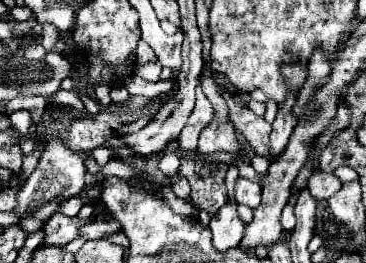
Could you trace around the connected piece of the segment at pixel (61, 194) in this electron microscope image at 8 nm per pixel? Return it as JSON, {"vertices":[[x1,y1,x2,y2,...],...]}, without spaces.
{"vertices":[[51,139,47,143,39,167,31,173,31,177,27,179,27,183,23,185,23,189,17,195,17,211,21,215,25,215,25,219,21,221,25,231,29,231,29,233,39,231,39,227,43,227,43,223,55,213,59,203,71,199,83,191,85,179,87,179,85,161,89,157,91,155,87,155,87,153,69,149,61,139]]}

